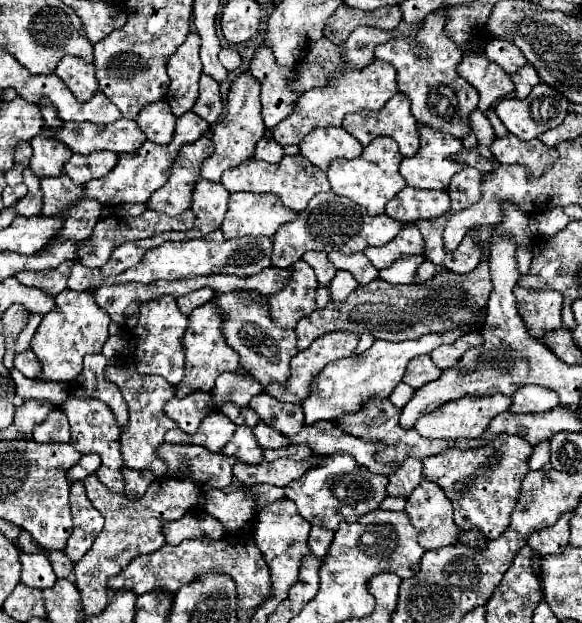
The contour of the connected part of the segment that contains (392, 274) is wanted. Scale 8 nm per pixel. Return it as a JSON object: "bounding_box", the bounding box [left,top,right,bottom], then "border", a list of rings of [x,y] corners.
{"bounding_box":[379,256,423,284],"border":[[[405,256],[399,258],[395,264],[379,272],[379,278],[389,284],[413,284],[413,276],[417,266],[423,262],[423,256]]]}

